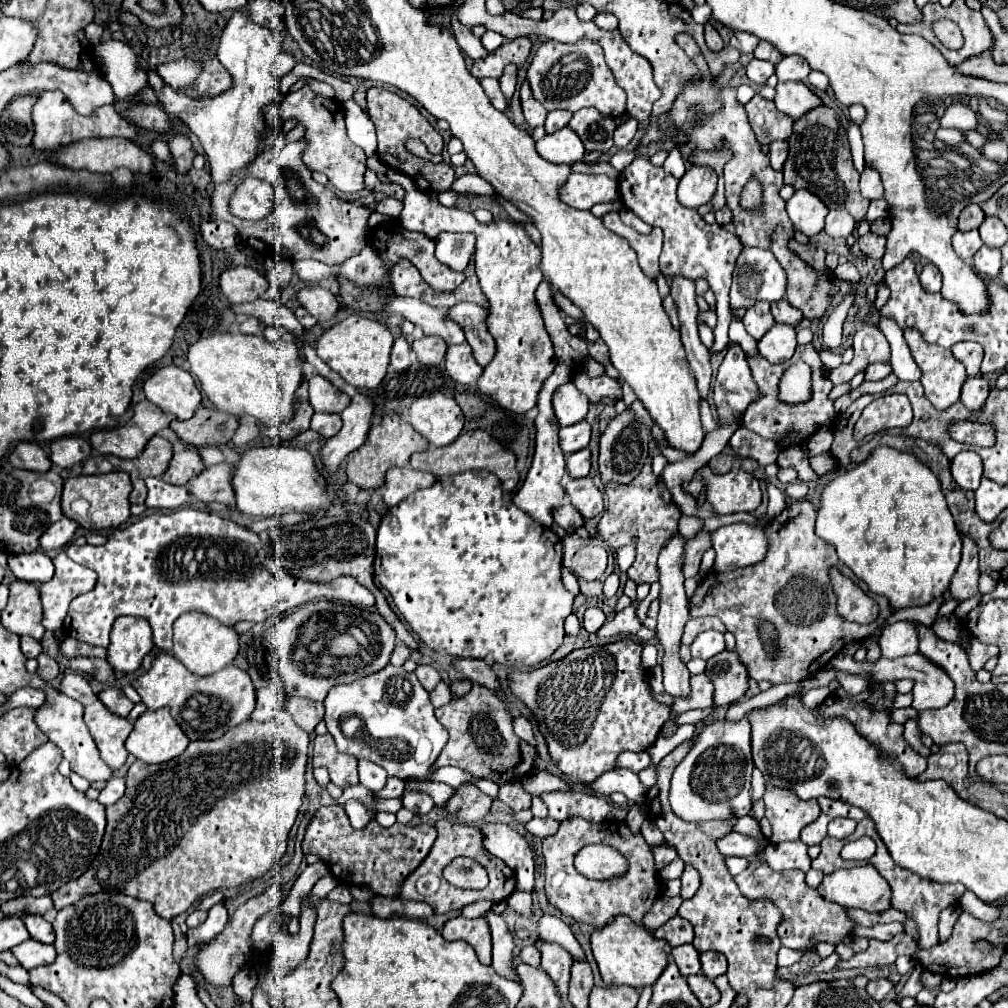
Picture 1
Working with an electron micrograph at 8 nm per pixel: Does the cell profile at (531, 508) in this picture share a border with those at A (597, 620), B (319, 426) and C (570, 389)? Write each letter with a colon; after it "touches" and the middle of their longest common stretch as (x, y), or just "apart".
A: apart
B: apart
C: touches (553, 407)

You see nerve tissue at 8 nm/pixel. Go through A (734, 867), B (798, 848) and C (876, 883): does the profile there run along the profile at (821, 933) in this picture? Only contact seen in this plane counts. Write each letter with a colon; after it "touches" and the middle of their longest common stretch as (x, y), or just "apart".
A: touches (744, 870)
B: touches (783, 871)
C: touches (829, 900)

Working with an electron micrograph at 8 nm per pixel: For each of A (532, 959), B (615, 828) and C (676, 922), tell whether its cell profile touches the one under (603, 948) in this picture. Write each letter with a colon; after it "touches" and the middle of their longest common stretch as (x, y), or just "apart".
A: apart
B: touches (618, 916)
C: touches (661, 938)

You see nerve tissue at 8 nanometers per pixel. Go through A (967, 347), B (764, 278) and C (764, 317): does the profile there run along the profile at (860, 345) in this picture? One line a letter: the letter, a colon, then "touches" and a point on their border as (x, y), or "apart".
A: apart
B: apart
C: apart

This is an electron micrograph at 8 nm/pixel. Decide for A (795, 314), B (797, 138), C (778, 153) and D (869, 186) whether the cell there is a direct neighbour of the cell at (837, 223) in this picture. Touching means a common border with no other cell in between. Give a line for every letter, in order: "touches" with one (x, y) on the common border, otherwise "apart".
A: apart
B: touches (845, 211)
C: apart
D: apart

